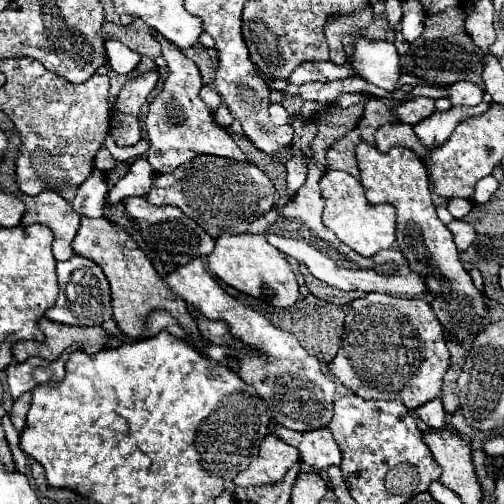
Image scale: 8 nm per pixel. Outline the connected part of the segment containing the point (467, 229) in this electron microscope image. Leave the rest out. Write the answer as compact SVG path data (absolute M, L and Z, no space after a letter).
M453 220L453 222L447 224L447 228L453 232L455 244L457 244L459 252L465 252L473 244L473 240L475 240L475 228L471 224L467 224L463 220Z

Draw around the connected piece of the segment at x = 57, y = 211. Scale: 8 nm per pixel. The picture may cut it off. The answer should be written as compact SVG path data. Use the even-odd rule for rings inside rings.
M43 190L37 196L21 196L27 206L23 214L23 224L43 224L55 234L53 256L55 260L69 260L73 256L73 238L79 230L81 216L71 210L57 192Z

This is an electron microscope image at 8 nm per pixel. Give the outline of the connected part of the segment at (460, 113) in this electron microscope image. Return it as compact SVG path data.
M485 102L473 106L473 110L445 110L445 112L435 110L431 116L427 116L419 124L415 124L415 134L421 138L421 142L425 146L435 148L435 146L443 144L451 136L451 132L455 130L455 126L463 118L483 114L485 110L487 110L487 104Z

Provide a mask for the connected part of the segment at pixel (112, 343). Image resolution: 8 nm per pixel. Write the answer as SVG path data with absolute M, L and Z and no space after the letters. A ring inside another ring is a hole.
M47 318L39 320L39 328L45 334L45 342L17 342L13 346L13 356L17 362L25 362L31 356L45 358L47 362L57 360L67 348L81 348L87 354L97 354L107 348L117 348L123 344L117 336L109 334L101 326L63 326Z

